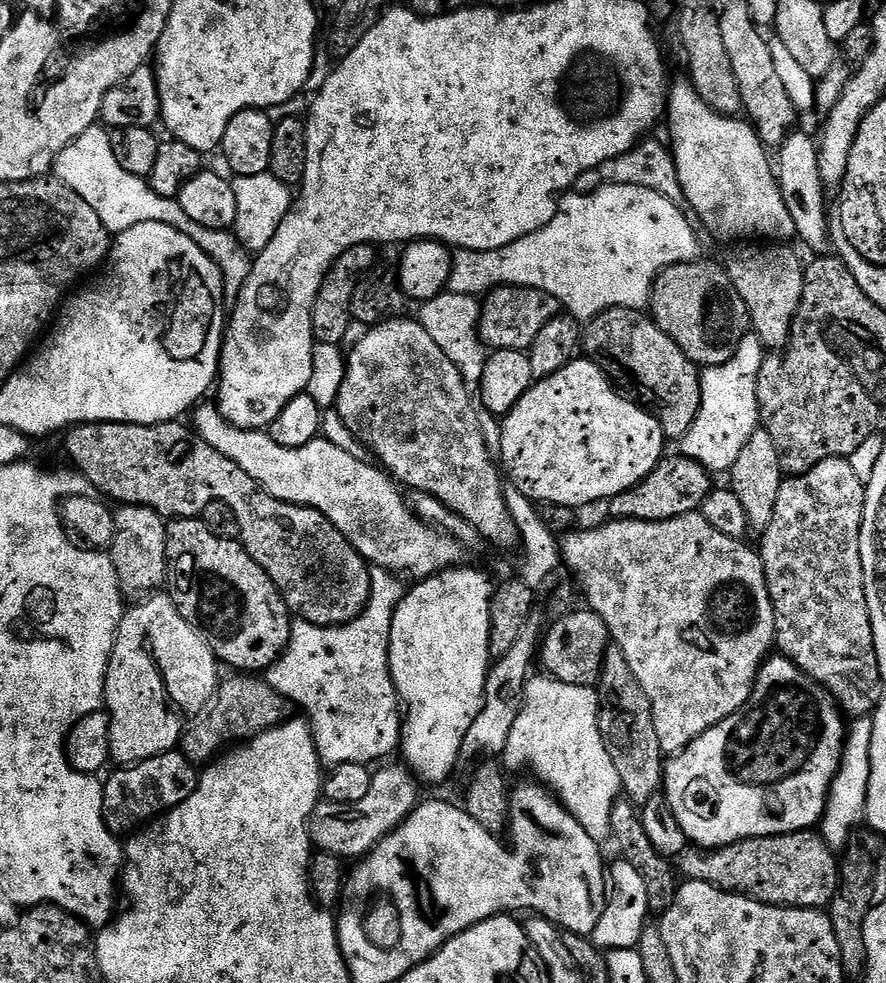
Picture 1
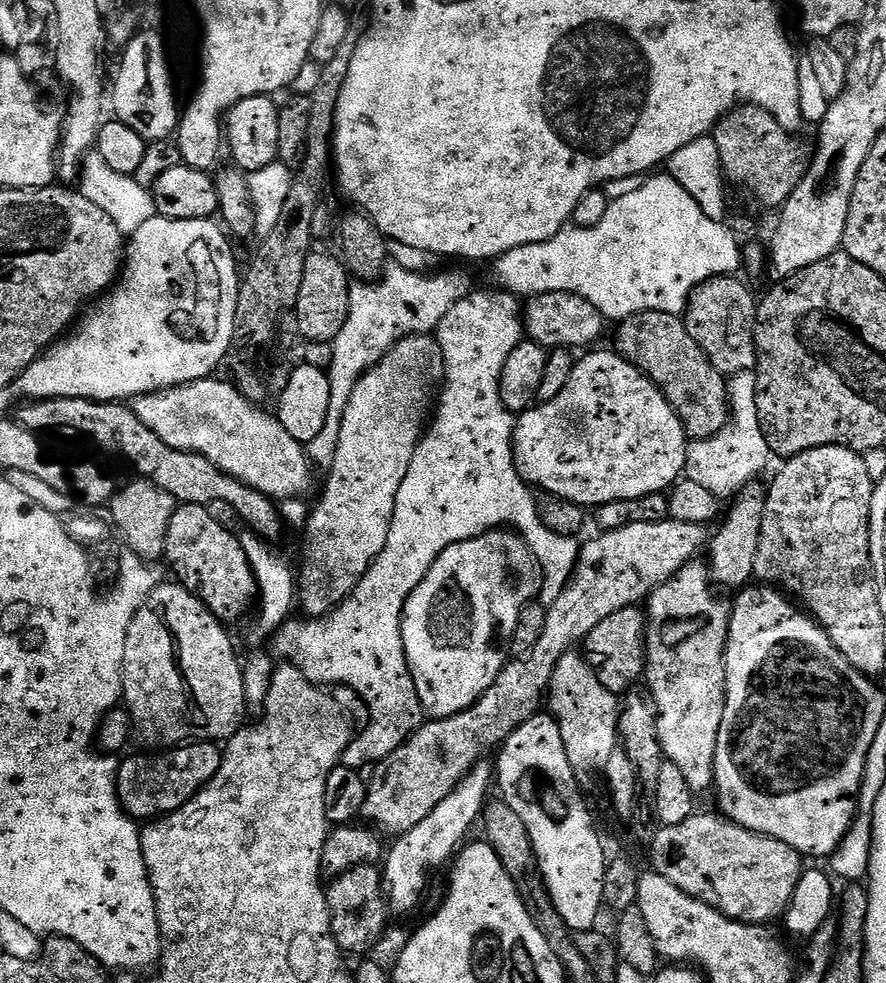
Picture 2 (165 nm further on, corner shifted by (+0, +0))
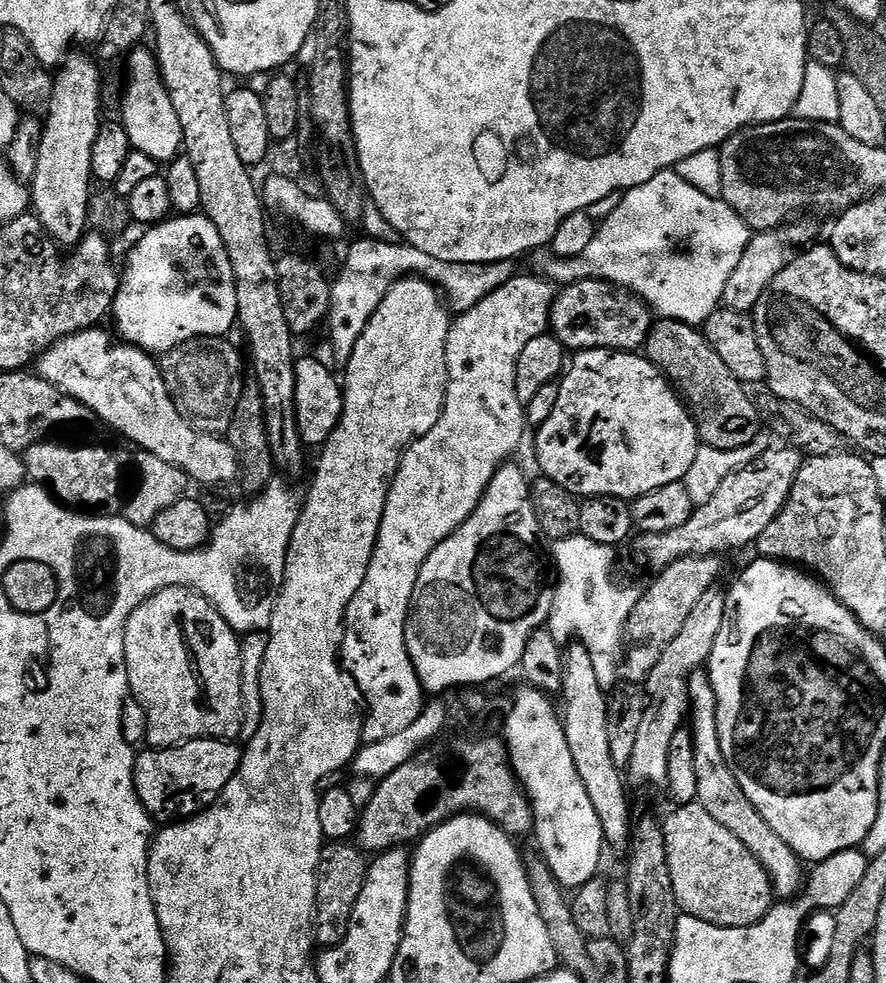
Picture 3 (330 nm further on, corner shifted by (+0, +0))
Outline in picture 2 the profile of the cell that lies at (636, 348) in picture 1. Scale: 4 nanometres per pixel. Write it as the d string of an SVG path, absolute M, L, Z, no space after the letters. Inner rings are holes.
M639 312L619 321L615 351L649 376L678 414L689 441L714 438L728 425L728 380L706 358L702 346L690 338L683 319L665 312Z

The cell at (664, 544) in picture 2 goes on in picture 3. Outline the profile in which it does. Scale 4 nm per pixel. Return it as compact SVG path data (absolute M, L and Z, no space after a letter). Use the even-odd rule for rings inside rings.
M787 446L769 447L754 462L739 472L731 472L714 490L710 502L699 505L693 511L690 522L666 533L640 534L635 537L640 556L655 570L669 568L678 558L687 556L720 556L731 548L755 545L756 539L774 522L790 498L790 490L802 463L801 453Z

